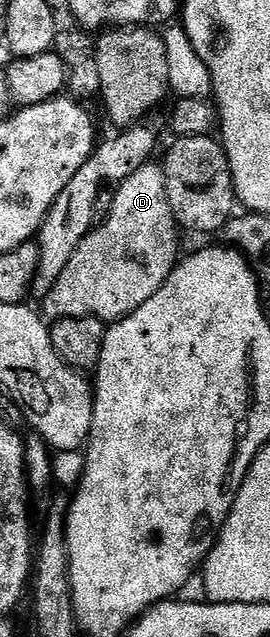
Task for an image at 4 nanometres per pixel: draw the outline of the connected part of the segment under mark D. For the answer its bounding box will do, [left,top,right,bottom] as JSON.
[40,161,180,325]

